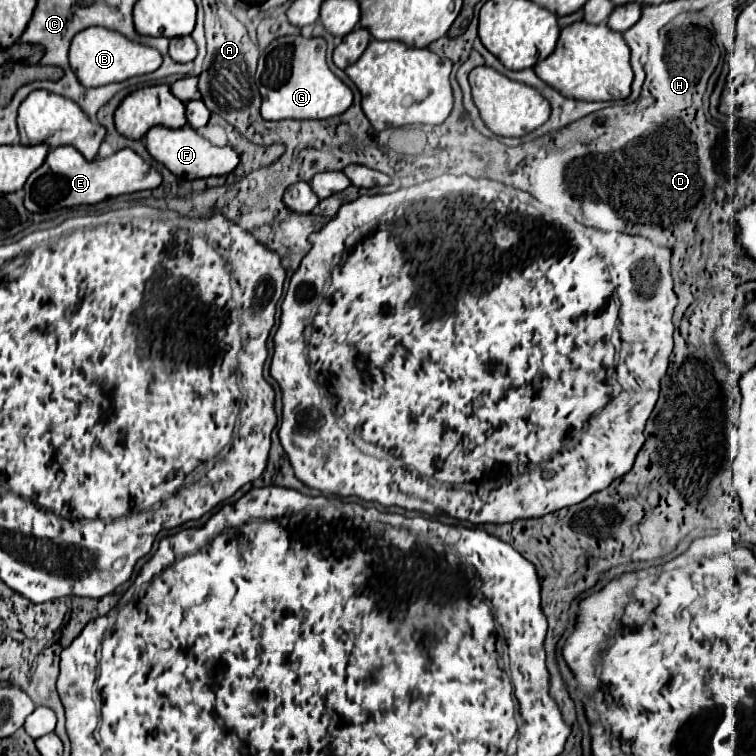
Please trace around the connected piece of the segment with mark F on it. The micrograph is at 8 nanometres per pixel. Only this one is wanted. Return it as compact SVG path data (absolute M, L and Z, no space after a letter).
M153 126L145 134L145 146L147 146L147 152L159 164L163 164L175 176L187 178L187 180L209 178L209 176L225 176L225 174L233 172L235 166L239 164L239 156L231 146L223 146L223 148L213 146L201 134L197 134L197 130L193 130L189 126L183 126L183 128L177 128L177 130L165 128L165 126Z

